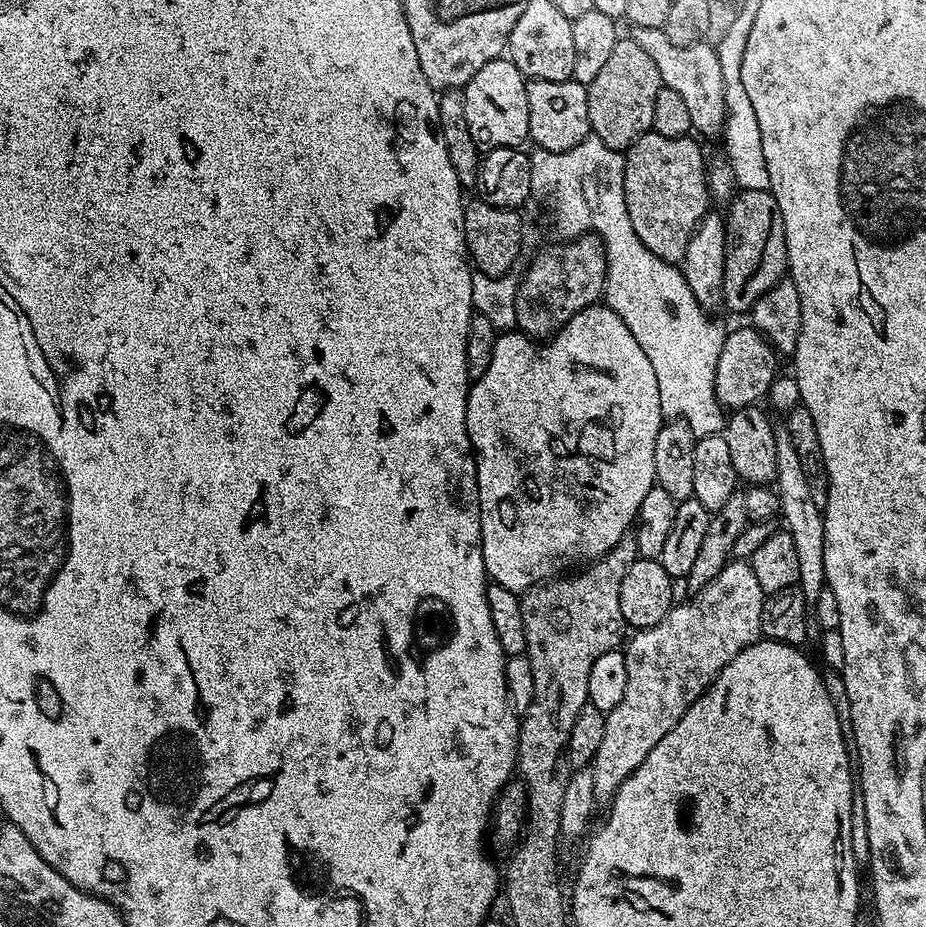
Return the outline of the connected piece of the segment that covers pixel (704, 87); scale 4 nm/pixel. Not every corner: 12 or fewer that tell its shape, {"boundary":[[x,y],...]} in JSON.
{"boundary":[[662,28],[630,39],[675,90],[693,129],[719,137],[726,90],[711,43],[674,46]]}

